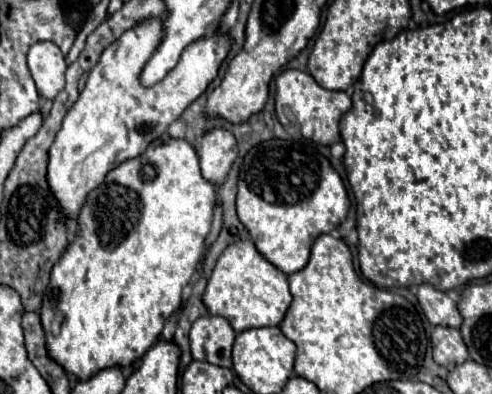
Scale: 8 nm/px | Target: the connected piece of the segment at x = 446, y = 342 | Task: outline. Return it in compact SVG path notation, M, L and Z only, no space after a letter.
M435 327L431 333L431 347L433 347L433 359L443 367L463 363L469 357L467 345L463 343L459 329Z

